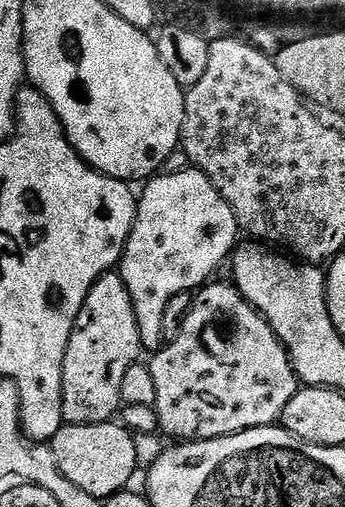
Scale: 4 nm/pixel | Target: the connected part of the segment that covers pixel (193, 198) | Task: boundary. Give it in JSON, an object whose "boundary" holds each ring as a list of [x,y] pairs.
{"boundary":[[[189,168],[173,174],[161,173],[145,186],[148,187],[138,194],[134,228],[124,246],[124,257],[120,260],[118,273],[134,304],[140,345],[145,351],[155,352],[161,349],[164,342],[164,317],[170,300],[174,300],[174,296],[179,294],[199,291],[213,277],[218,264],[235,251],[238,245],[238,227],[230,204],[222,200],[218,188],[210,184],[201,170]]]}

